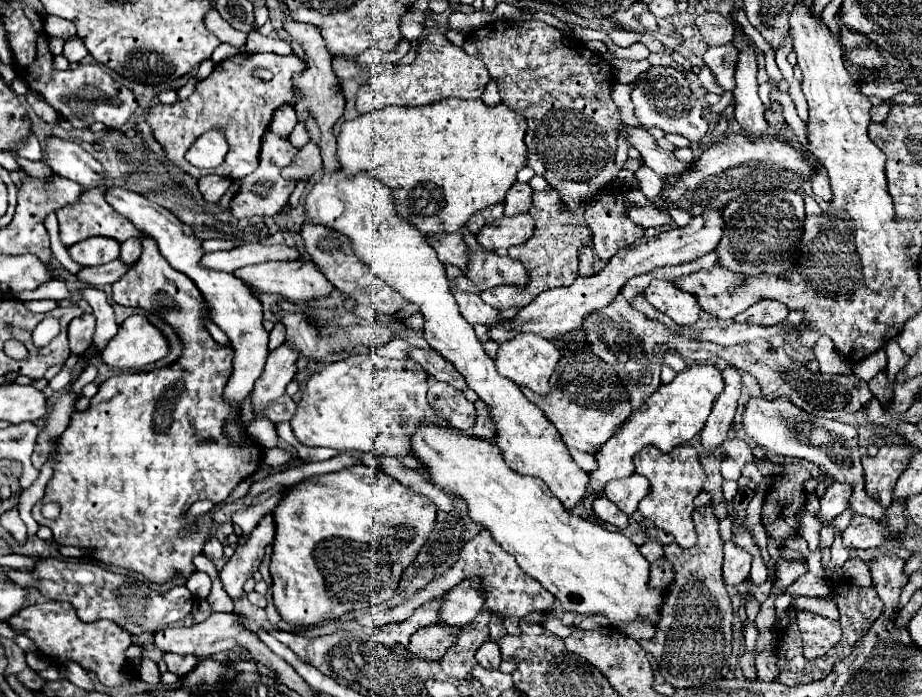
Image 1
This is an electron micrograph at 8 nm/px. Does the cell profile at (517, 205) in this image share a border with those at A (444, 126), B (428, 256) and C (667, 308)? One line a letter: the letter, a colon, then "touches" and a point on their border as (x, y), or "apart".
A: touches (507, 191)
B: apart
C: apart

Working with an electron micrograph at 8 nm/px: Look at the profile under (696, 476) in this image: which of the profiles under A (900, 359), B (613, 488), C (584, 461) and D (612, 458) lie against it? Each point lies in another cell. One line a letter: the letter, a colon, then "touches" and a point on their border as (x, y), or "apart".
A: apart
B: touches (649, 486)
C: apart
D: touches (657, 448)

